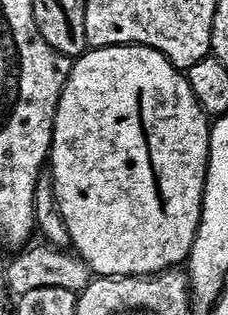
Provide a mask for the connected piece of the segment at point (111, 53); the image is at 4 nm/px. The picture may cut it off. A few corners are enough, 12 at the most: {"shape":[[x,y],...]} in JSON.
{"shape":[[161,51],[73,62],[50,174],[100,277],[194,245],[209,116]]}

